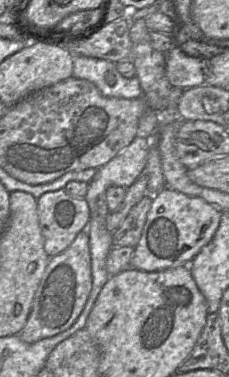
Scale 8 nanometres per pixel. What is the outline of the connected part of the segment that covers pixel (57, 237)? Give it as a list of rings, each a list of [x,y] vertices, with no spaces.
[[[64,189],[47,192],[37,202],[44,248],[51,258],[64,252],[81,231],[87,230],[92,212],[85,198],[73,197]]]

